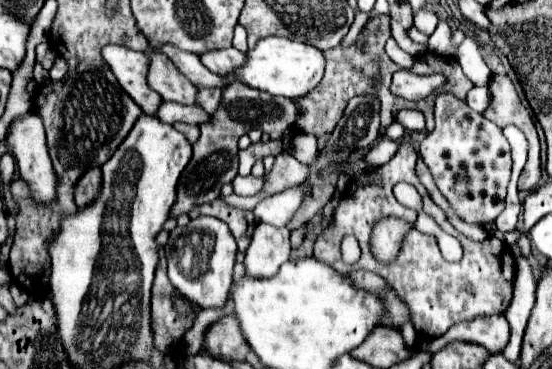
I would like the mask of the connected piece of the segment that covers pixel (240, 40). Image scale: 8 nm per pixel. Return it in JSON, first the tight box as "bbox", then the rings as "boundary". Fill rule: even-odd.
{"bbox":[234,26,248,52],"boundary":[[[236,26],[234,28],[234,46],[240,50],[240,52],[246,52],[248,50],[248,44],[246,44],[246,36],[248,36],[248,32],[244,30],[244,26]]]}

